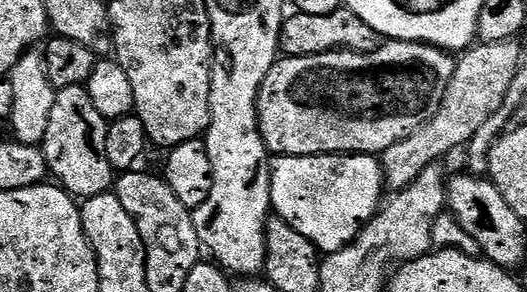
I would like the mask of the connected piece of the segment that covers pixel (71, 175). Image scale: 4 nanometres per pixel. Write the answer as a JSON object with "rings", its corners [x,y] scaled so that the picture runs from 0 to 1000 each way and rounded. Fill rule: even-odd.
{"rings":[[[127,295],[108,305],[97,418],[89,418],[89,459],[74,503],[85,531],[93,603],[133,671],[163,688],[216,640],[218,592],[211,555],[203,555],[207,432],[209,414],[199,411],[188,377],[180,377],[167,298]]]}

